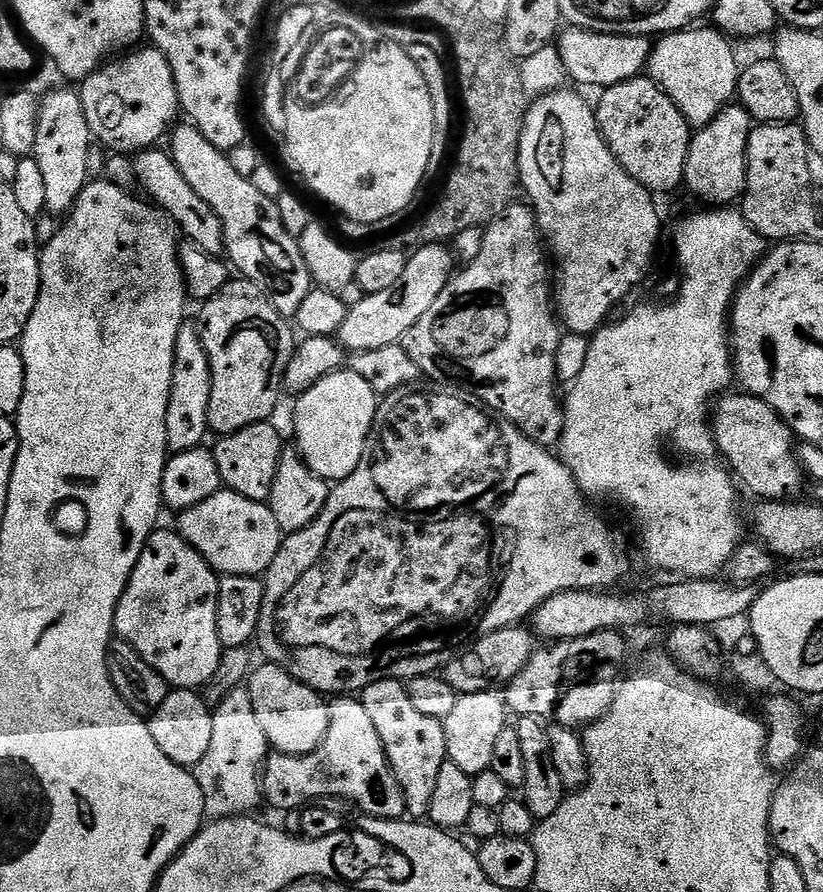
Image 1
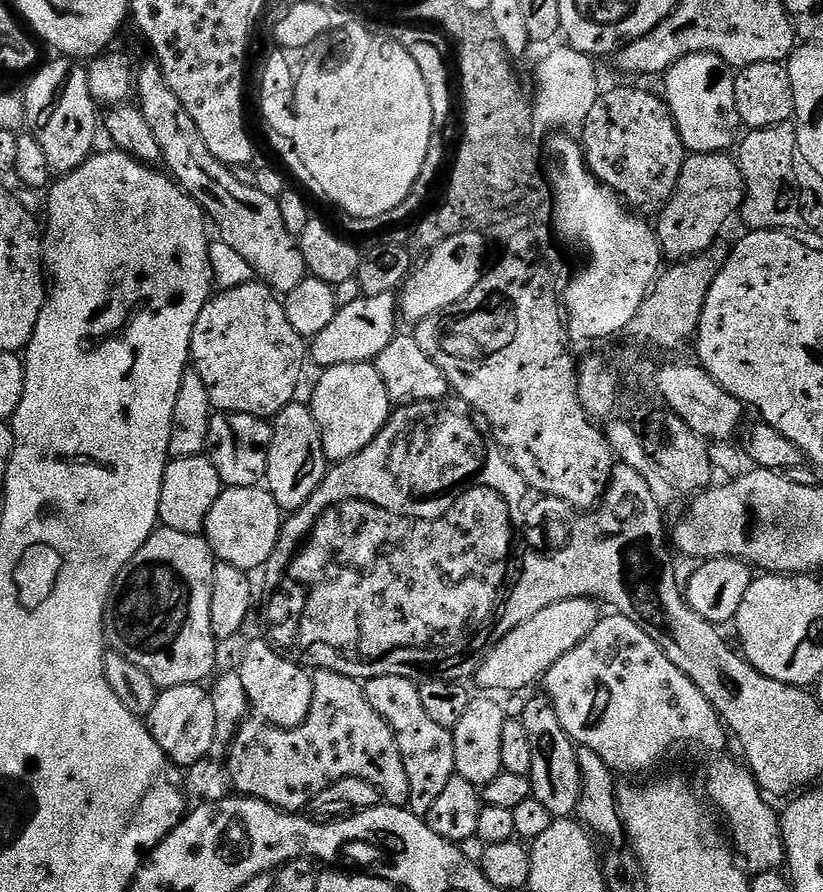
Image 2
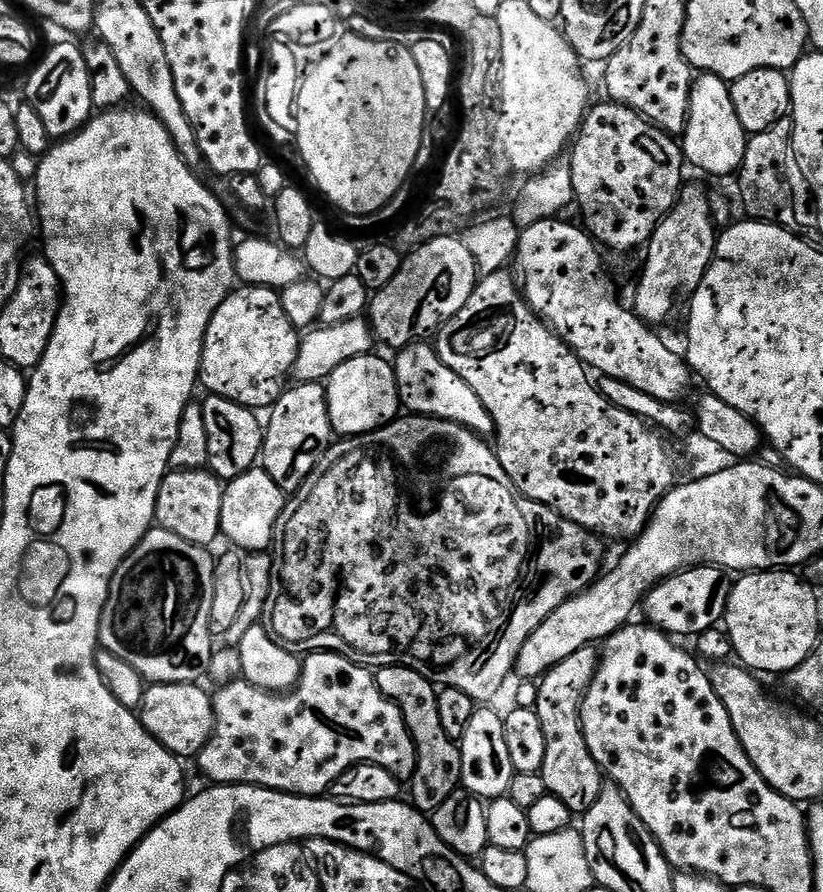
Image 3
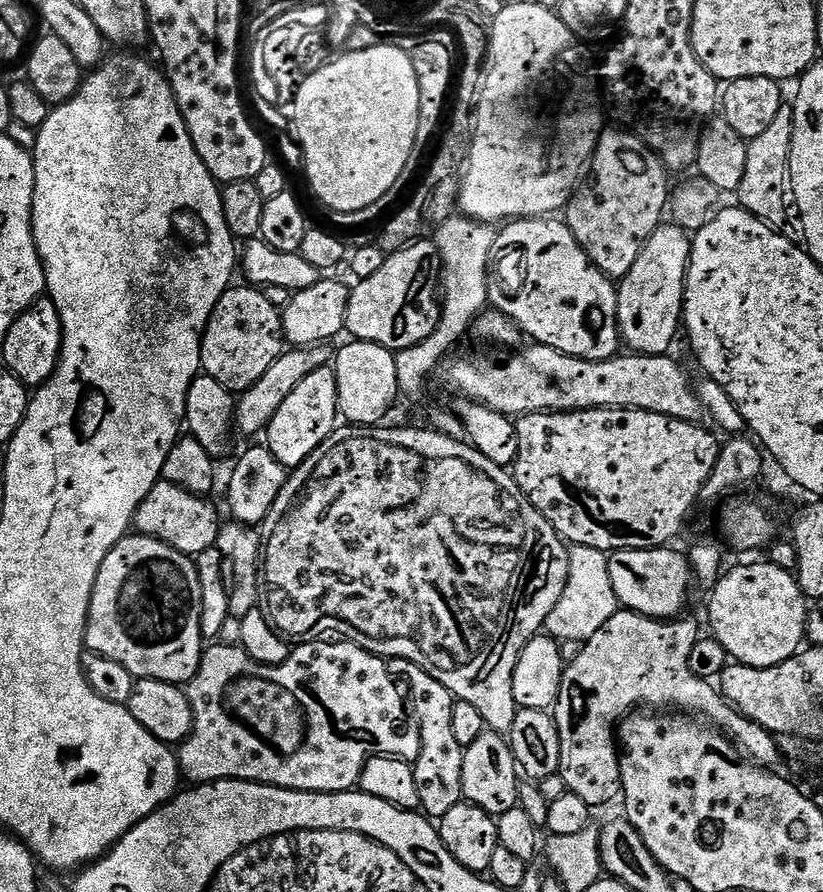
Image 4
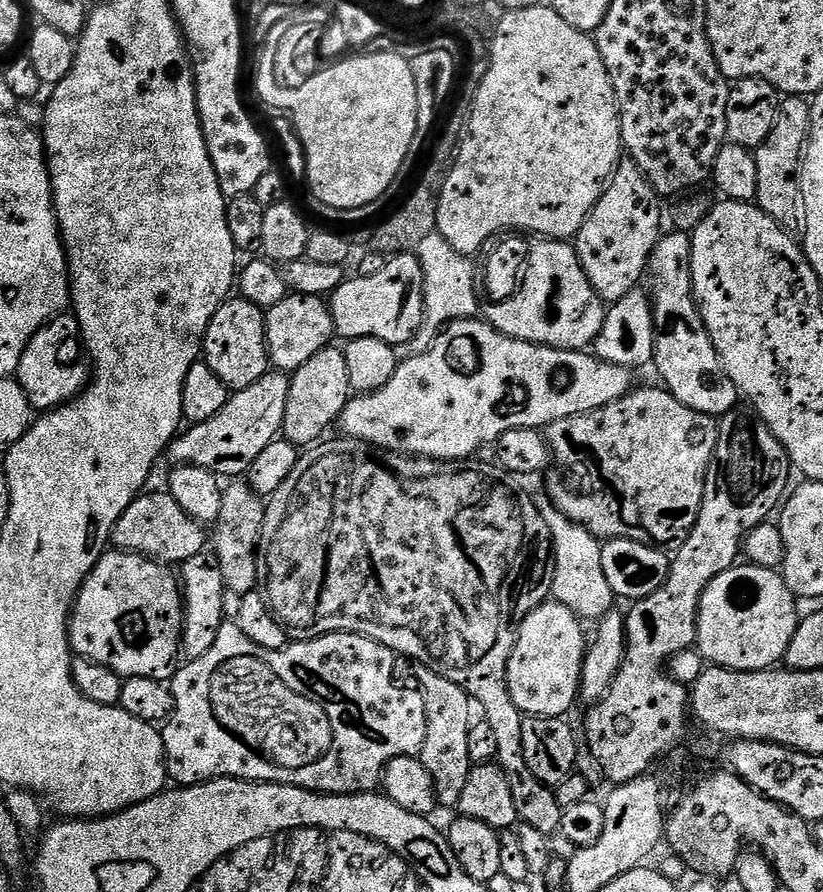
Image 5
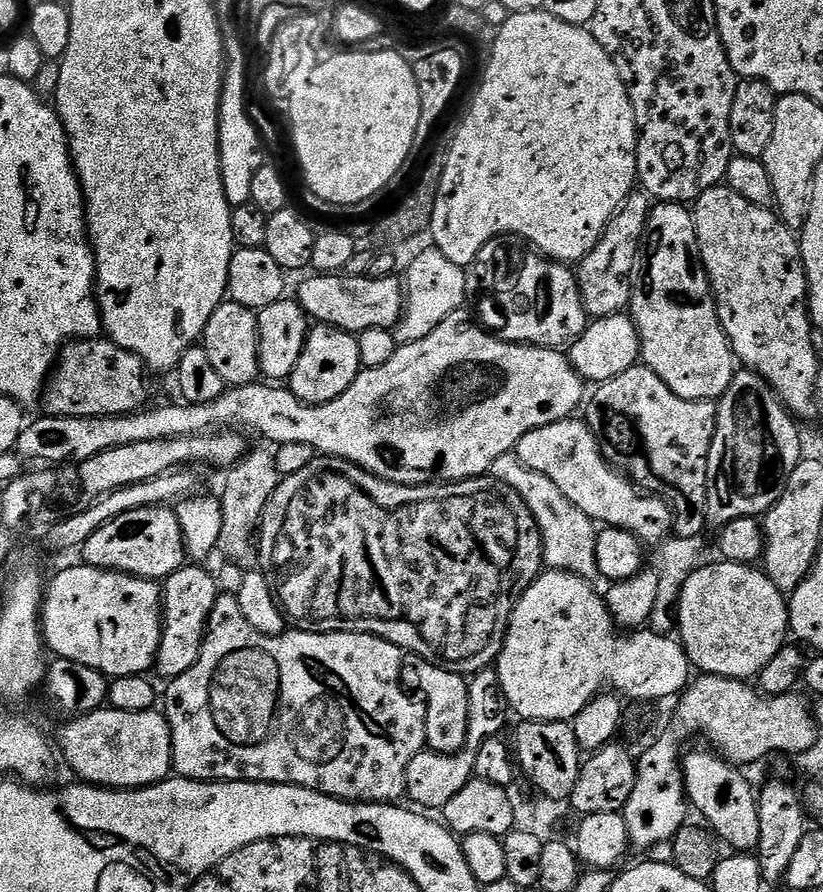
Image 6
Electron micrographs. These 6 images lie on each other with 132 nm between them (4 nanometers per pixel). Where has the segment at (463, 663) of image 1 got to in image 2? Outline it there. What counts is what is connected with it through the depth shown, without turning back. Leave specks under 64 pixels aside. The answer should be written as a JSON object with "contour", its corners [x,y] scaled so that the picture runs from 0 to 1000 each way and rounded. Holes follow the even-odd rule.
{"contour":[[[693,670],[683,675],[673,675],[673,679],[663,679],[663,684],[654,684],[649,693],[639,693],[634,702],[625,702],[625,706],[620,706],[620,711],[615,711],[615,715],[610,715],[610,720],[600,724],[600,729],[577,753],[576,763],[578,762],[580,769],[589,777],[608,778],[603,776],[632,776],[645,767],[655,768],[668,751],[668,747],[673,747],[673,742],[683,738],[683,733],[693,733],[693,729],[697,729],[697,724],[702,724],[702,720],[707,720],[707,715],[712,715],[717,706],[722,706],[731,689],[730,683],[724,683],[724,677],[725,674],[719,670]]]}

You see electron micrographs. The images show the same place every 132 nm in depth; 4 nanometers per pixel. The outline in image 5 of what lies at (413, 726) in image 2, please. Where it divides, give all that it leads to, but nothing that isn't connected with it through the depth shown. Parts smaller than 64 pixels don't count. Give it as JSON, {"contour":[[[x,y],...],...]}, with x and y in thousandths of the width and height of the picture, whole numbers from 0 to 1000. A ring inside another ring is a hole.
{"contour":[[[502,743],[501,758],[507,762],[509,775],[515,777],[518,787],[518,832],[513,836],[509,852],[518,863],[522,863],[522,872],[527,872],[530,900],[536,907],[553,907],[561,895],[561,886],[566,886],[566,872],[571,872],[576,858],[571,854],[571,814],[576,811],[574,781],[557,769],[557,765],[547,760],[537,760],[527,756],[516,744]]]}

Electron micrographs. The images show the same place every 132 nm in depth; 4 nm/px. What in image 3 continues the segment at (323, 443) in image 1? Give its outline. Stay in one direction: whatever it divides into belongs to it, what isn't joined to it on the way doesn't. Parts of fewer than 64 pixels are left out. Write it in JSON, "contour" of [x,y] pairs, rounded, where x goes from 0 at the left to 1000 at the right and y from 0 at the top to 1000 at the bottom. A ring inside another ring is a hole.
{"contour":[[[457,398],[425,401],[425,406],[416,406],[416,410],[411,410],[411,415],[406,415],[397,424],[399,463],[405,485],[409,490],[442,489],[487,465],[481,414],[473,405],[470,408],[464,400]]]}

